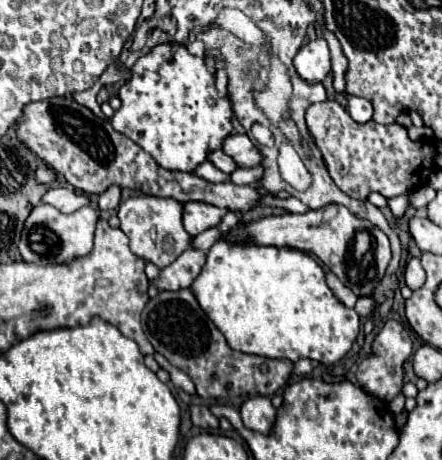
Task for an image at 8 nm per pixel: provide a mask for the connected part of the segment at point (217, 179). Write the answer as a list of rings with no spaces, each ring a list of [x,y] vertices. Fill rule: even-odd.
[[[208,161],[200,163],[200,165],[194,169],[194,175],[200,177],[200,179],[204,179],[204,181],[208,181],[208,183],[222,183],[222,181],[228,179],[226,173],[222,173],[220,169],[216,169],[216,167],[214,167],[212,163],[208,163]]]

